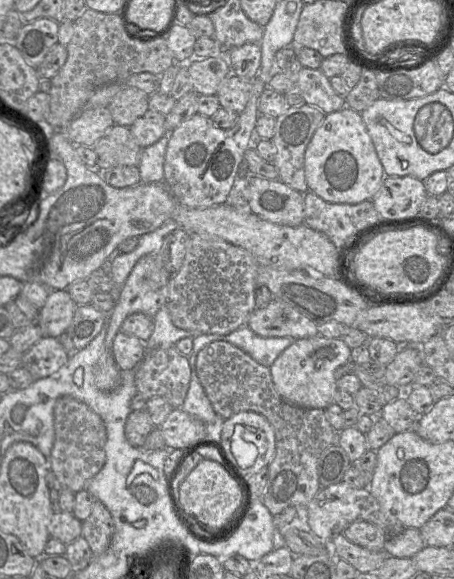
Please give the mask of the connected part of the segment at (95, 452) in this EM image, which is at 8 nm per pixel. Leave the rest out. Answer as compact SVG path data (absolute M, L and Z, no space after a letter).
M69 396L58 398L54 405L55 440L48 469L56 476L61 488L74 493L86 488L102 469L106 460L106 427L101 417L86 404Z

